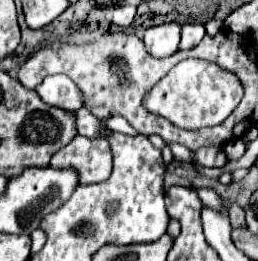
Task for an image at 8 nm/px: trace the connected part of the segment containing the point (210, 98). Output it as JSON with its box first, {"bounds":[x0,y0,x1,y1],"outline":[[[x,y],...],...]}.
{"bounds":[142,59,242,131],"outline":[[[184,59],[175,65],[142,99],[150,113],[158,113],[180,129],[198,131],[204,127],[220,125],[240,103],[242,85],[218,65],[202,59]]]}

